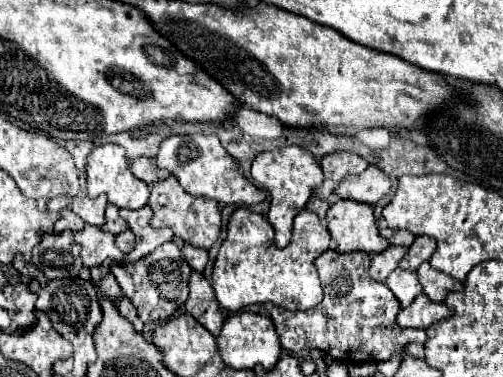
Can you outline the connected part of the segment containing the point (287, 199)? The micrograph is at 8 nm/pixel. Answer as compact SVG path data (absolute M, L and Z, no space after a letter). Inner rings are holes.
M285 146L285 148L257 154L257 158L251 166L251 176L257 184L265 186L271 194L271 208L267 212L267 220L275 228L275 244L279 248L283 248L291 240L293 218L305 208L313 190L323 182L323 172L321 172L319 160L307 148Z

